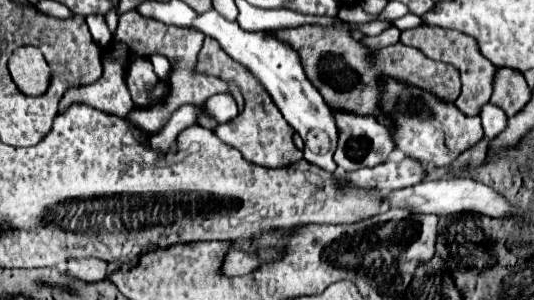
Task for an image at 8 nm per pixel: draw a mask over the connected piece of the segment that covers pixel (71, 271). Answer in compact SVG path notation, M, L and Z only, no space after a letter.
M71 259L67 261L65 275L87 283L95 283L105 279L107 271L109 271L109 263L103 259Z

